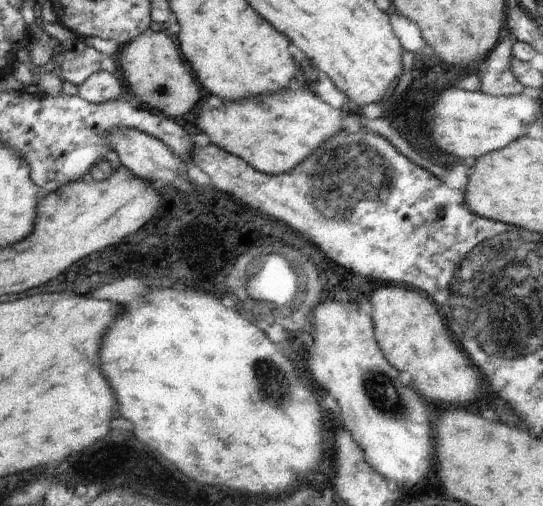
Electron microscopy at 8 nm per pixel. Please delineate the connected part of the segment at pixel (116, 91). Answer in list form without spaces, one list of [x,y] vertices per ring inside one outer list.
[[[110,71],[96,73],[81,86],[80,96],[91,103],[107,103],[121,99],[124,96],[124,86]]]

